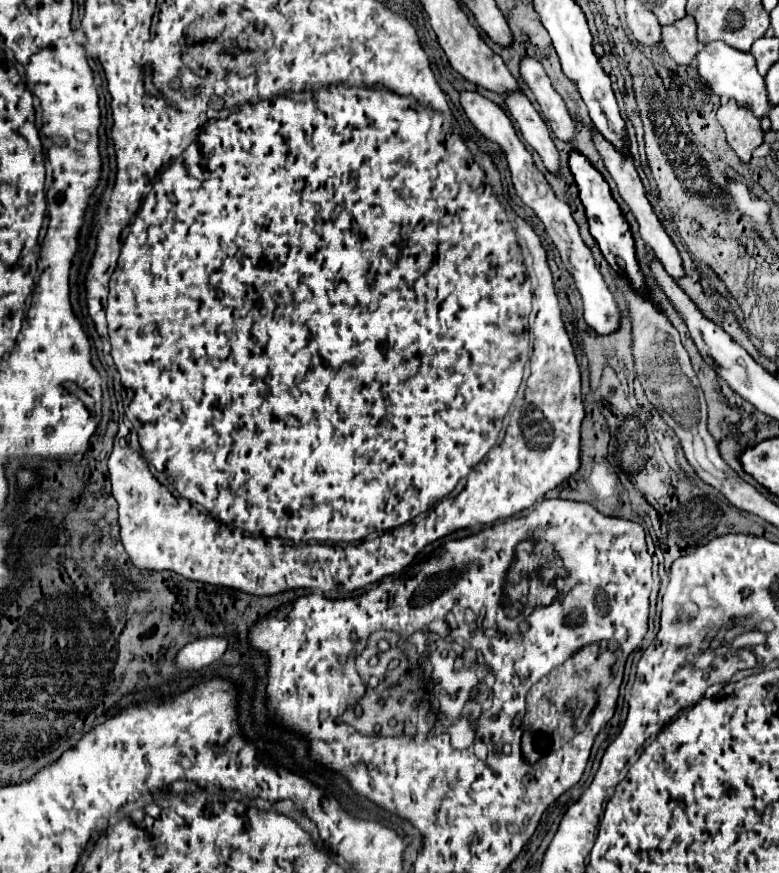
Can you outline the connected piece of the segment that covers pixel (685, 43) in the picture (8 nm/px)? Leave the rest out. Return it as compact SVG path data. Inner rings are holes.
M684 16L682 20L664 26L662 44L678 64L692 64L700 52L700 42L696 40L696 22L692 16Z

